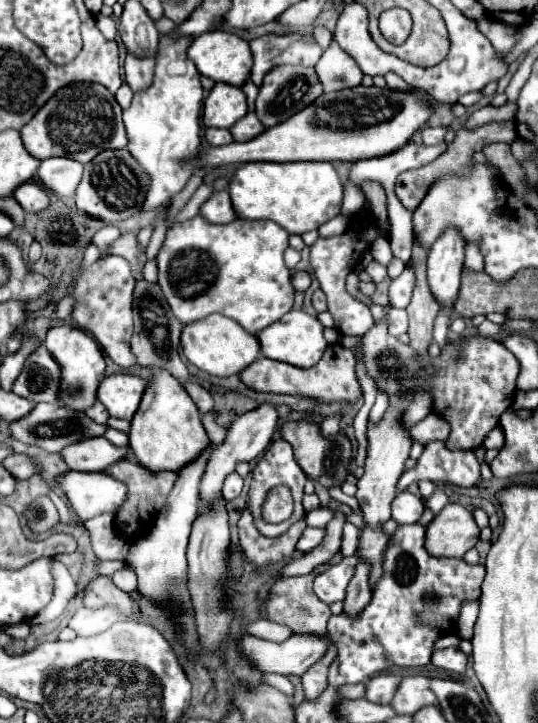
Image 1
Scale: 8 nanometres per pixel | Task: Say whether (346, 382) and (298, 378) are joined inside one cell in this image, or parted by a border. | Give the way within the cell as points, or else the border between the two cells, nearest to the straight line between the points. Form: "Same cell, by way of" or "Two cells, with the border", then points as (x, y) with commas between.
Same cell, by way of (322, 383)

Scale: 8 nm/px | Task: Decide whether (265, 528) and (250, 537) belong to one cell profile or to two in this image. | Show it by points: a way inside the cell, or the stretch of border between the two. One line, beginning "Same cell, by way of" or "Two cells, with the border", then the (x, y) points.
Two cells, with the border (246, 509), (251, 512), (255, 527), (265, 537), (270, 538), (279, 537), (279, 535), (286, 533), (293, 526), (293, 523), (304, 519)

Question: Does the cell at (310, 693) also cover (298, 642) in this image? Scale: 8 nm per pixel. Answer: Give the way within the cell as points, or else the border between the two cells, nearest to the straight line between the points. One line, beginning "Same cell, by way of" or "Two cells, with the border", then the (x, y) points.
Two cells, with the border (300, 677), (303, 676), (303, 673), (307, 672), (309, 667), (318, 663), (319, 659), (323, 658), (328, 649)

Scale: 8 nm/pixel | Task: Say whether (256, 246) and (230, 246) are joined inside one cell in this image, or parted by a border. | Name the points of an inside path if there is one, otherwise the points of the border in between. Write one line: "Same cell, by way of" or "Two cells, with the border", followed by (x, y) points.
Same cell, by way of (243, 246)

